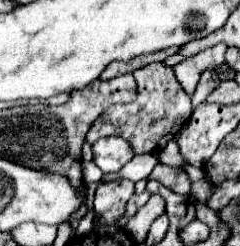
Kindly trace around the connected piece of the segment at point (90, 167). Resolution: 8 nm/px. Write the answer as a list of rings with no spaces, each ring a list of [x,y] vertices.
[[[91,161],[91,163],[83,163],[83,181],[89,185],[89,183],[99,183],[103,171],[97,169],[97,165]]]

